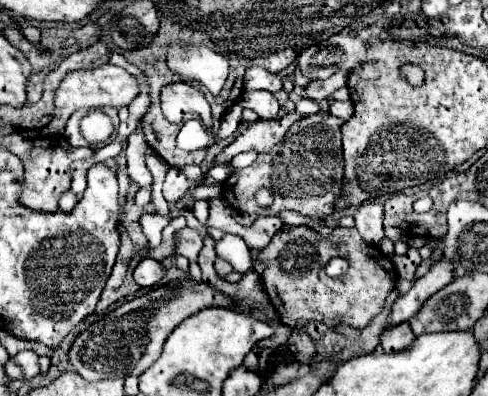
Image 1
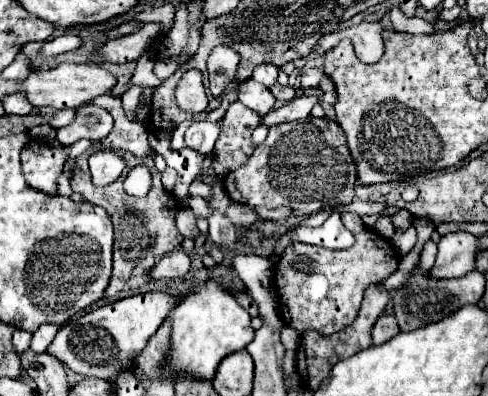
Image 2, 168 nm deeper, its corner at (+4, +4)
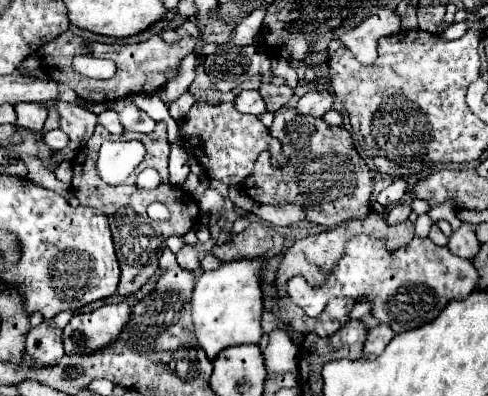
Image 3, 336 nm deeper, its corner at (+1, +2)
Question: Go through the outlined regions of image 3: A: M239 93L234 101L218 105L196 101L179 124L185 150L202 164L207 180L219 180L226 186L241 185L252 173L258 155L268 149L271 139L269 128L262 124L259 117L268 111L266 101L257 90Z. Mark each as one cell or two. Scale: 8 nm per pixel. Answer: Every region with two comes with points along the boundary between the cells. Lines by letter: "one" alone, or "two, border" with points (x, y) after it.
A: two, border (234, 101), (234, 106), (240, 111), (258, 116)

